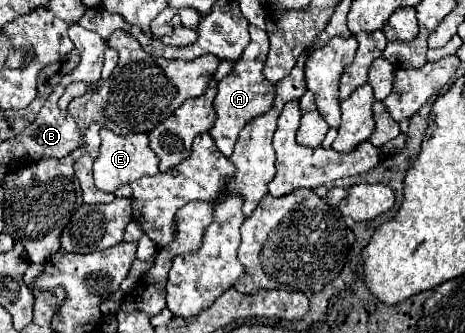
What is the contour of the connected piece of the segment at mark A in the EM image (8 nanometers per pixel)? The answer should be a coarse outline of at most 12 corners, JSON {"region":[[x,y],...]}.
{"region":[[266,31],[250,45],[218,83],[210,137],[226,157],[242,127],[266,113],[274,85],[262,73]]}

